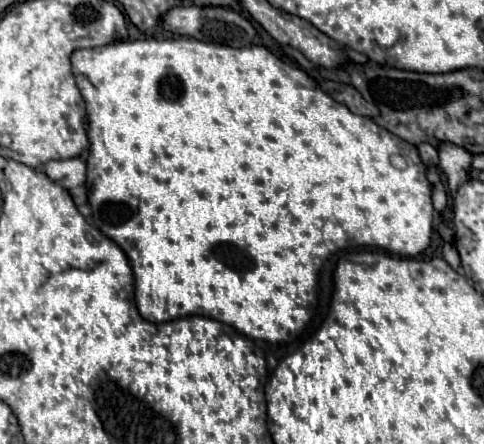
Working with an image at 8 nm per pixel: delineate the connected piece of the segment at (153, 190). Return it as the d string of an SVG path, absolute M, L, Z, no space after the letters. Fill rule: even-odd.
M190 37L142 41L126 39L102 47L76 49L70 61L88 115L90 153L86 159L86 189L92 223L126 253L134 274L134 303L146 321L166 323L190 315L202 315L232 325L250 339L282 343L296 337L310 321L310 307L316 303L318 271L322 261L326 261L326 257L334 251L346 247L380 247L390 253L414 257L430 245L434 221L434 207L430 199L432 187L416 147L376 125L372 119L356 115L348 107L336 103L318 87L314 79L270 53L266 47L252 45L234 49Z

